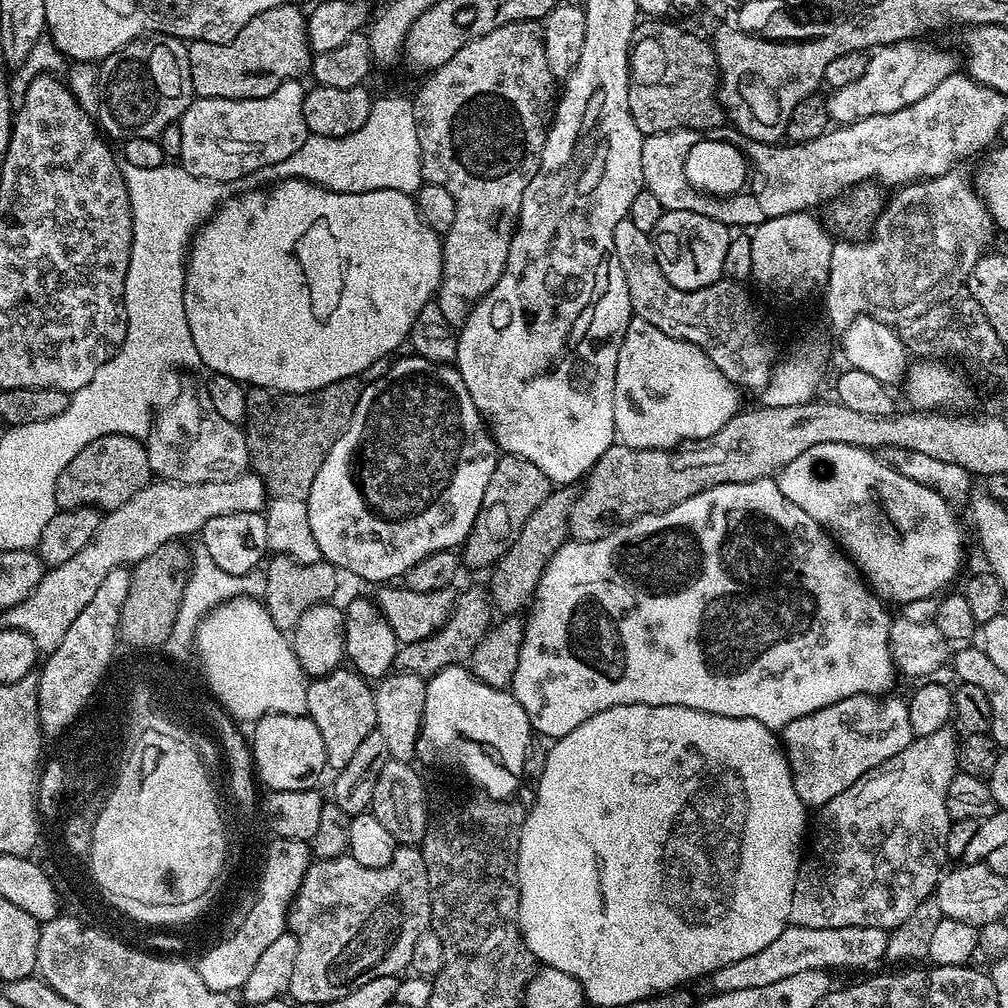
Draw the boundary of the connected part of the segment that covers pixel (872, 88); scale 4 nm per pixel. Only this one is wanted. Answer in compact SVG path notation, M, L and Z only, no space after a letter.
M903 40L897 44L887 44L875 49L868 56L866 74L850 86L835 89L827 97L828 119L833 125L853 124L862 118L874 114L894 114L906 106L914 106L918 98L926 98L942 78L957 75L956 56L952 52L943 52L940 48L931 48L916 40Z

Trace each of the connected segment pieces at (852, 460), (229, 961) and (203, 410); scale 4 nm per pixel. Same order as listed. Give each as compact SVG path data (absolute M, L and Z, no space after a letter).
M848 443L812 446L779 472L778 483L782 494L823 526L824 531L839 544L841 552L855 564L864 577L864 583L889 605L903 606L943 593L949 587L947 584L960 572L960 563L964 560L964 540L960 537L960 524L952 513L955 512L953 505L934 490L891 471L869 449Z
M279 838L273 841L267 845L265 860L268 862L268 869L264 873L264 883L260 889L260 899L255 911L231 943L226 943L224 947L215 948L215 950L199 953L200 961L195 961L194 967L197 974L212 991L232 994L235 993L235 988L236 991L243 989L246 978L250 978L250 973L254 971L258 957L265 953L267 948L288 928L288 910L296 901L296 895L302 886L302 878L314 857L309 841Z
M203 383L182 385L180 393L162 408L155 413L152 431L146 437L148 461L160 480L178 484L226 482L249 471L250 440L245 429L234 422L226 422L226 418L218 414Z

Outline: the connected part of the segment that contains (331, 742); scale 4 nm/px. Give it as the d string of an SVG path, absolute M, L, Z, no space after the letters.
M341 666L325 676L315 677L306 694L307 716L318 726L326 745L328 768L339 770L354 758L366 734L376 731L376 694L373 685L355 670Z

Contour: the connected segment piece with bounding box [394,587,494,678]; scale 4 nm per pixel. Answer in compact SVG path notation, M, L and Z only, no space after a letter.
M483 587L468 588L461 591L452 608L452 616L430 638L422 638L418 642L400 644L394 652L394 664L401 672L418 674L425 678L438 674L438 670L449 668L455 664L463 665L471 661L478 642L488 633L494 624L494 605L489 593Z

